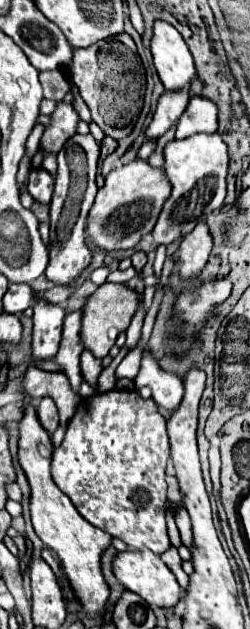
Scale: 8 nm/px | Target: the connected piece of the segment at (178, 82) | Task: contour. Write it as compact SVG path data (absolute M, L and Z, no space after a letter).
M156 21L150 49L164 89L188 89L196 77L196 69L182 35L172 25Z

